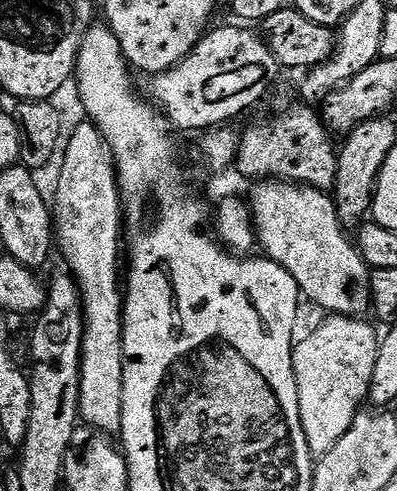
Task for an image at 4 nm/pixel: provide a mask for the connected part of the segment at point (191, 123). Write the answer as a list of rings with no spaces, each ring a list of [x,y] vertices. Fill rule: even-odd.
[[[233,25],[237,26],[210,29],[178,66],[152,75],[153,83],[149,86],[152,101],[178,131],[208,132],[224,127],[232,123],[229,122],[232,118],[251,109],[272,88],[279,67],[268,42],[244,25]]]

